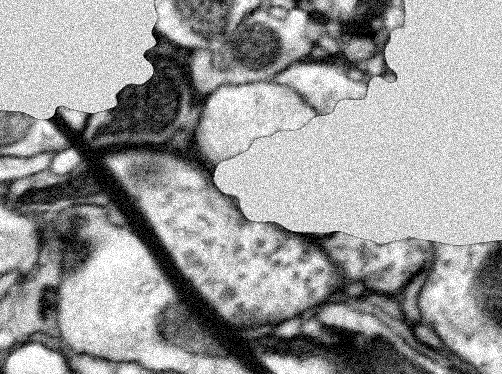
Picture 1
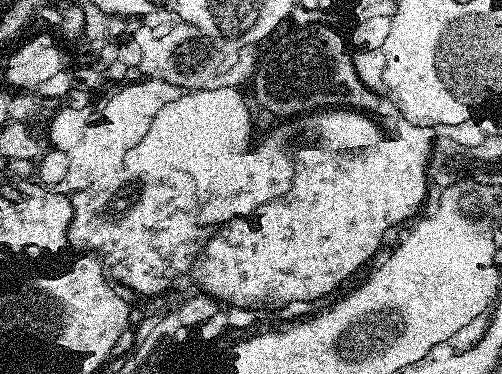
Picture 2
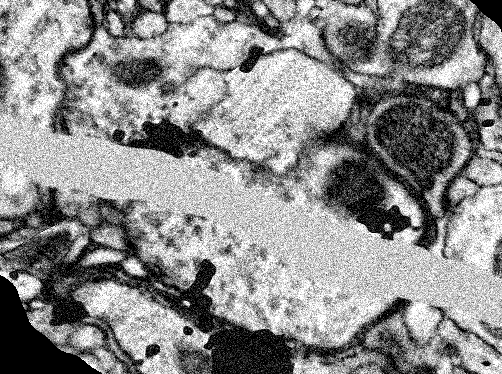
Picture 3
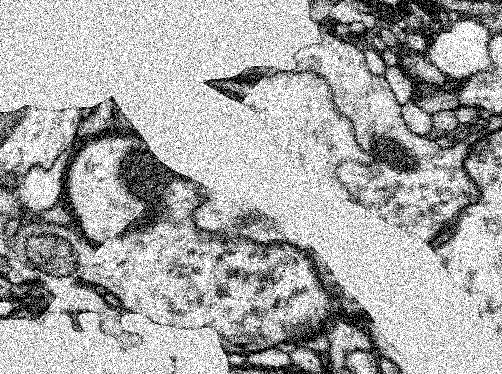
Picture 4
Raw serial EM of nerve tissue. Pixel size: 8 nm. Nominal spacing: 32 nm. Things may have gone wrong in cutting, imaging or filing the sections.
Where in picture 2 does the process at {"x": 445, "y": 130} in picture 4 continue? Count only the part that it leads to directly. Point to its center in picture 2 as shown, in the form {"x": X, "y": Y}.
{"x": 24, "y": 168}

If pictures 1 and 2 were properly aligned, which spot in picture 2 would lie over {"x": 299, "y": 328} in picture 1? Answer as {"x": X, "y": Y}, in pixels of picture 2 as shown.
{"x": 231, "y": 316}

